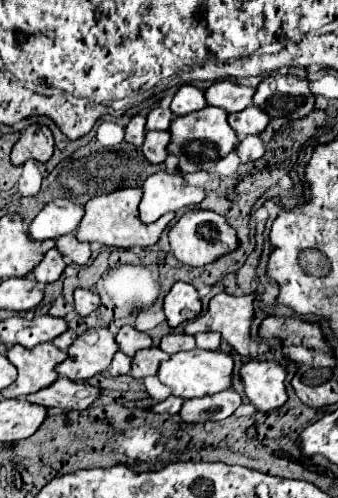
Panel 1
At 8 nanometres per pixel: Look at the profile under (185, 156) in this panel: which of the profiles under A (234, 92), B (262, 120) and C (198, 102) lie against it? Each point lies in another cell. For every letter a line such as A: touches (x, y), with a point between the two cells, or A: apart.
A: touches (219, 107)
B: touches (232, 128)
C: touches (192, 111)

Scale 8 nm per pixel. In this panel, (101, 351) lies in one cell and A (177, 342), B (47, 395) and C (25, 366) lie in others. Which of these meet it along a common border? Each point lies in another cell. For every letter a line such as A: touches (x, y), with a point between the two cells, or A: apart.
A: apart
B: touches (73, 379)
C: touches (60, 363)

